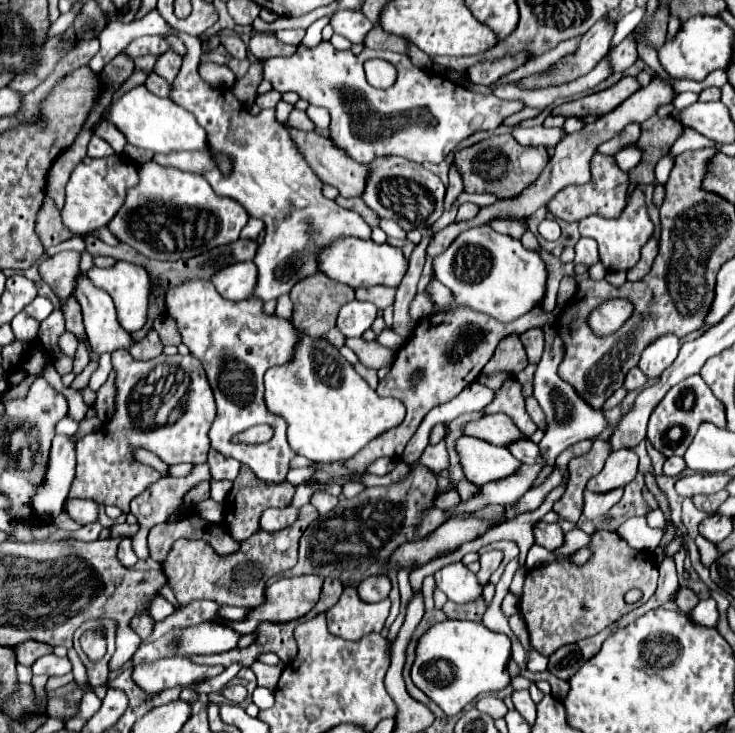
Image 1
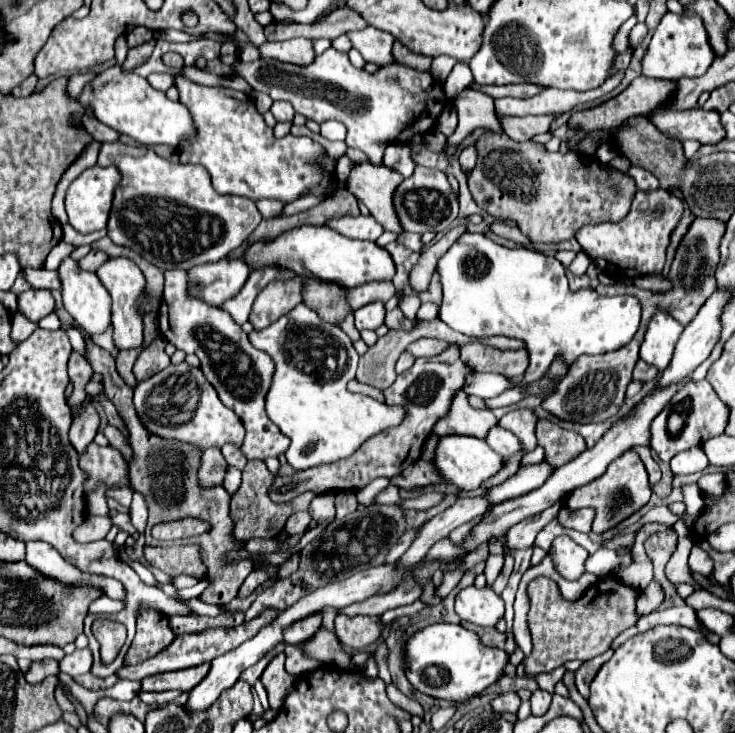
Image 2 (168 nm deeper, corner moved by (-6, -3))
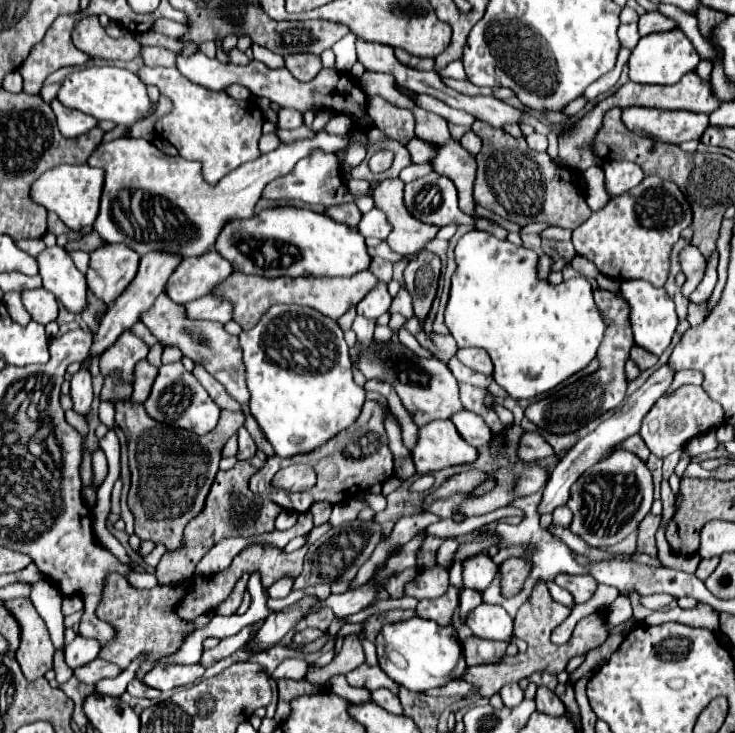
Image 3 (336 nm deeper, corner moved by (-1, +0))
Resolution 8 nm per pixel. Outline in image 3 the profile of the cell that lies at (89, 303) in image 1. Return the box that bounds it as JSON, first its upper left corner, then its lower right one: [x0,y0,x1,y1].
[37,247,87,313]

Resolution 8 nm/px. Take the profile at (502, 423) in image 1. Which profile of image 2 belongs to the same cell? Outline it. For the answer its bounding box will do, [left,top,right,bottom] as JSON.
[432,390,498,438]

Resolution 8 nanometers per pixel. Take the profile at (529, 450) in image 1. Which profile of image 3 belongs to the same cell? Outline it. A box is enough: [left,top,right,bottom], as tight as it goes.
[453,411,493,447]

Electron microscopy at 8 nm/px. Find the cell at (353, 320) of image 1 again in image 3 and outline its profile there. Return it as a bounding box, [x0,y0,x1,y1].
[357,281,391,319]

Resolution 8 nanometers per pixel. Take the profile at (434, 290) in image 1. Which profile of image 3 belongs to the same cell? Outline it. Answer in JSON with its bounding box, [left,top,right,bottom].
[391,289,413,319]

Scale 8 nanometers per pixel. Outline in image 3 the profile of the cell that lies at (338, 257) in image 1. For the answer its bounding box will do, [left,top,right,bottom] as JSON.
[215,207,371,277]

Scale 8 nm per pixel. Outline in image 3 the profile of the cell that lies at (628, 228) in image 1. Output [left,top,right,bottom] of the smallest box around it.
[571,175,691,287]

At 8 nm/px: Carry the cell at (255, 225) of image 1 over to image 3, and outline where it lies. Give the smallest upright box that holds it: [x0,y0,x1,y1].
[263,149,353,207]

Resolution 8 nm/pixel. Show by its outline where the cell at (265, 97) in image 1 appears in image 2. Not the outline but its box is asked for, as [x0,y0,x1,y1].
[272,102,294,122]

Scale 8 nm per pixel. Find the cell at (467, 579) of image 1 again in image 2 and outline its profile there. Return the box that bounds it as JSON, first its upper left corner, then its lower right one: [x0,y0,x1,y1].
[456,586,504,628]

